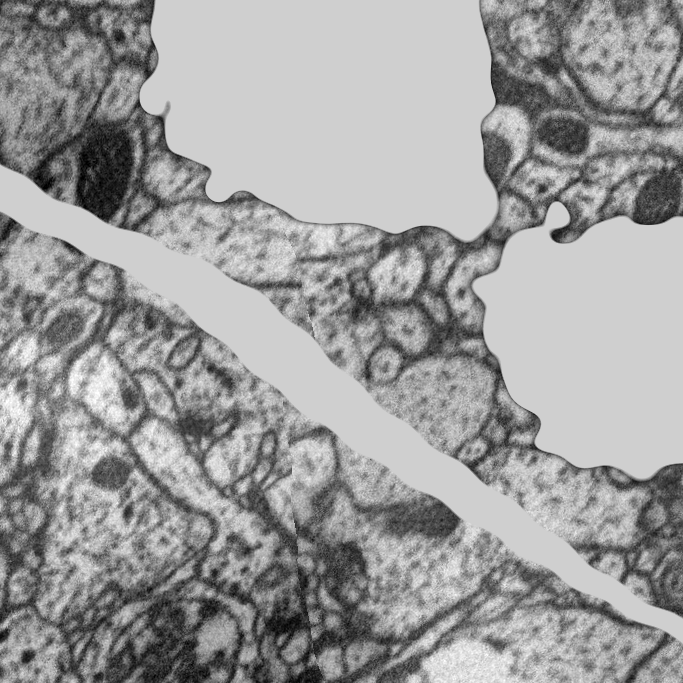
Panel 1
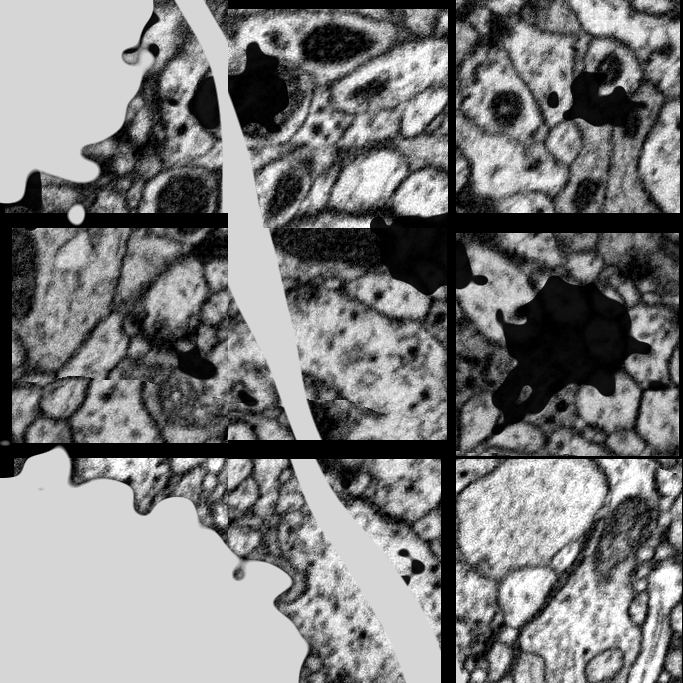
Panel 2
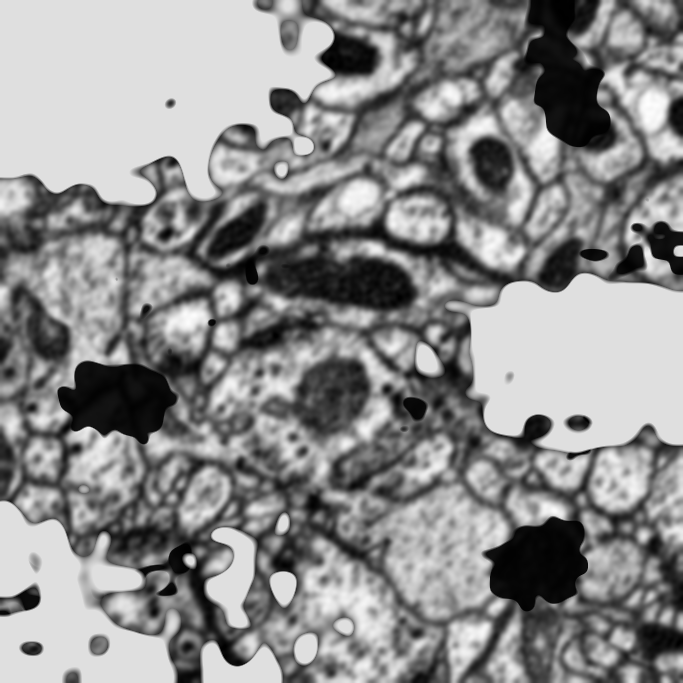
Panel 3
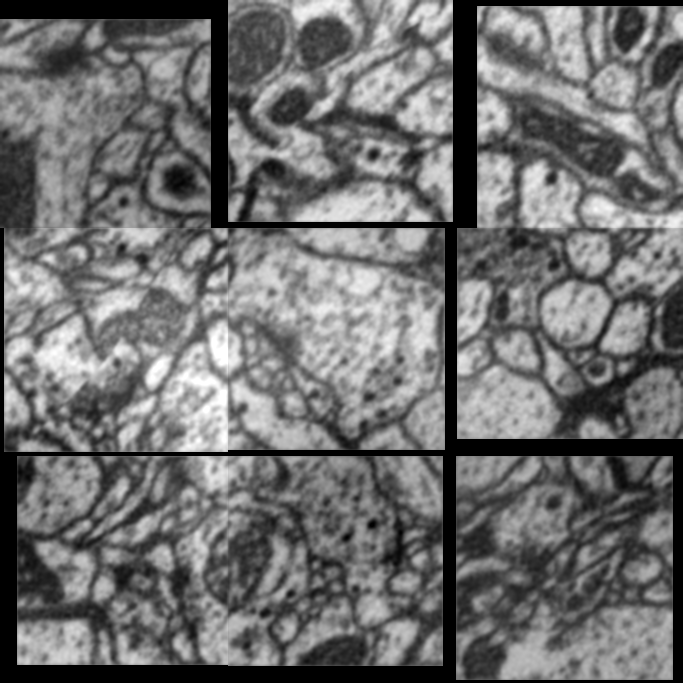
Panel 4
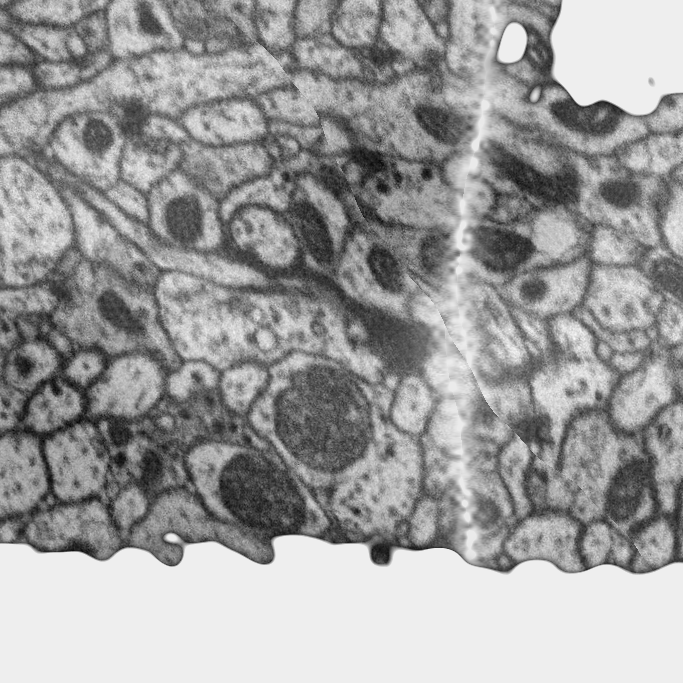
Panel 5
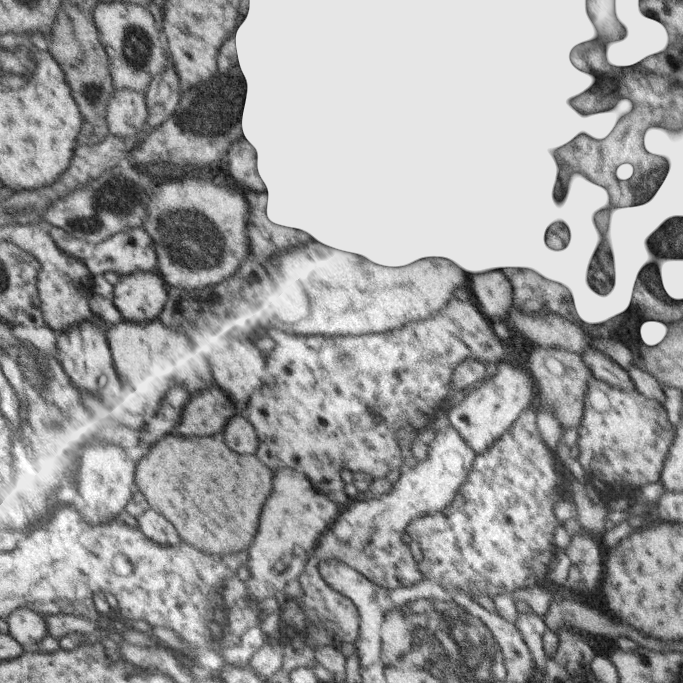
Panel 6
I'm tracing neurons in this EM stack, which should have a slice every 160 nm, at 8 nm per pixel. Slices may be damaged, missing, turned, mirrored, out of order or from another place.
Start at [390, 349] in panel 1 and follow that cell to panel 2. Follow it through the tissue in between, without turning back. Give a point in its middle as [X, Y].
[523, 437]

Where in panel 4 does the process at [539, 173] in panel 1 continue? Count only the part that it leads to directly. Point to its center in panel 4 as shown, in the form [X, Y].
[613, 226]

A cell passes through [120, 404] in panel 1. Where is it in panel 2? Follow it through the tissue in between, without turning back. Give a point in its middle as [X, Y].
[232, 465]

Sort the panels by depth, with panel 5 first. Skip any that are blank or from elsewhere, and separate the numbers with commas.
5, 3, 2, 4, 6, 1

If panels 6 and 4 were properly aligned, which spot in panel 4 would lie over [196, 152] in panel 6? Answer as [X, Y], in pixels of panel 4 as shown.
[557, 111]

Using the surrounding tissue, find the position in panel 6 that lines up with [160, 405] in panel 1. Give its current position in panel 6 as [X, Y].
[451, 401]

